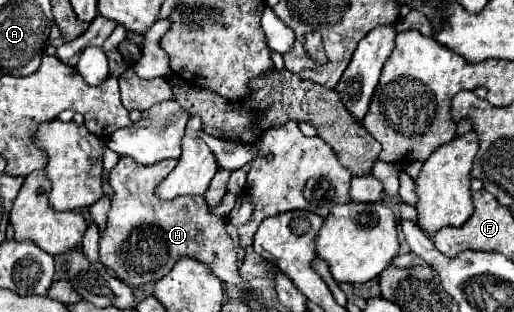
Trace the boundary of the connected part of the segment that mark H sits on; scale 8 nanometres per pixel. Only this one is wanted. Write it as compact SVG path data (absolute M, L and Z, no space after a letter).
M128 156L118 160L110 172L114 200L108 212L106 234L100 238L100 262L114 270L120 280L136 288L166 276L180 256L192 256L206 262L222 282L234 284L250 296L256 296L238 272L236 248L226 232L226 218L214 216L204 196L178 196L174 200L160 200L156 196L158 184L174 168L176 160L162 160L154 166L136 164Z

